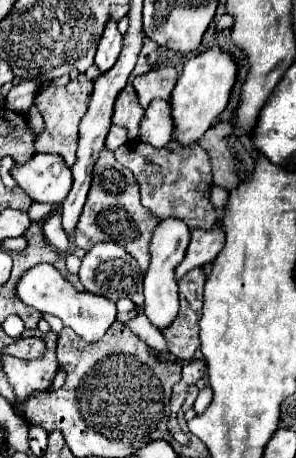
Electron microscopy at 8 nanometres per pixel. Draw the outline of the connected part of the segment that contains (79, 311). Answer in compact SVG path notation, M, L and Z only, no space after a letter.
M38 264L30 268L18 284L18 296L24 304L36 308L42 314L58 316L64 326L72 328L86 342L96 342L104 336L104 332L116 320L116 304L112 300L104 300L104 296L96 296L90 292L78 292L52 264Z

